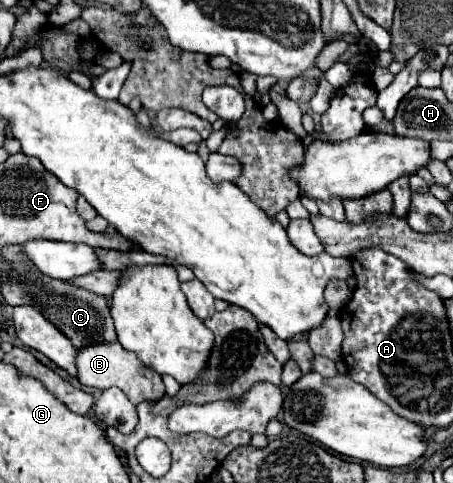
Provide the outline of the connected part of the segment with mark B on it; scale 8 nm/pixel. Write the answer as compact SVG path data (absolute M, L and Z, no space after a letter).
M93 342L87 344L83 348L77 350L77 378L83 386L89 388L111 388L111 386L119 386L133 404L139 404L141 400L155 400L161 398L165 394L163 388L163 380L161 376L151 370L149 366L145 366L135 352L125 350L119 342Z

